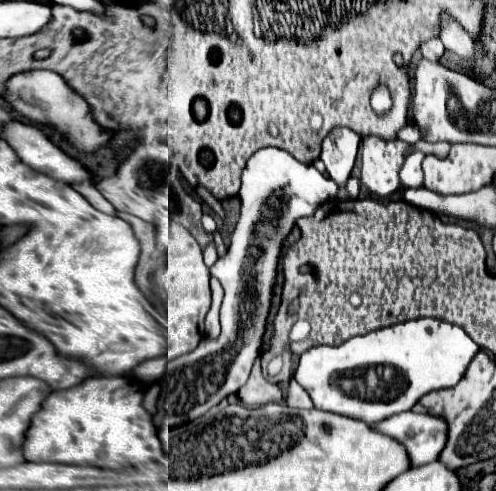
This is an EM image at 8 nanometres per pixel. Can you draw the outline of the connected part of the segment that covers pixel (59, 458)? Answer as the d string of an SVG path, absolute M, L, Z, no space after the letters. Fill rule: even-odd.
M106 378L84 380L66 390L54 390L24 436L24 460L54 462L72 466L96 466L104 470L142 468L150 460L160 462L164 456L162 440L152 416L142 406L144 386L136 380Z

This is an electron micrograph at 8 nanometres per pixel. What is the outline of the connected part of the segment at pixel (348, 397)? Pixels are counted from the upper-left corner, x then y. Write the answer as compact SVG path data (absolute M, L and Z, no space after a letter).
M418 318L350 338L340 346L316 346L306 350L296 370L296 382L310 394L318 410L364 422L380 422L392 414L410 410L424 394L432 390L456 386L478 350L480 348L460 326L448 324L438 318Z

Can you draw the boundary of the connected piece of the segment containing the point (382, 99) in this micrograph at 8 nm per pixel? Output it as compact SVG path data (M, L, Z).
M378 84L370 96L370 104L372 104L372 110L378 112L378 114L386 114L390 108L392 108L392 96L390 96L390 90L386 84Z

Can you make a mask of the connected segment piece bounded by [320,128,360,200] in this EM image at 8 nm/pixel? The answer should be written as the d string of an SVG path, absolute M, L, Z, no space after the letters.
M334 128L322 142L320 160L324 162L330 178L340 186L340 194L338 194L340 200L348 198L344 184L350 178L358 144L360 144L360 136L350 128Z

